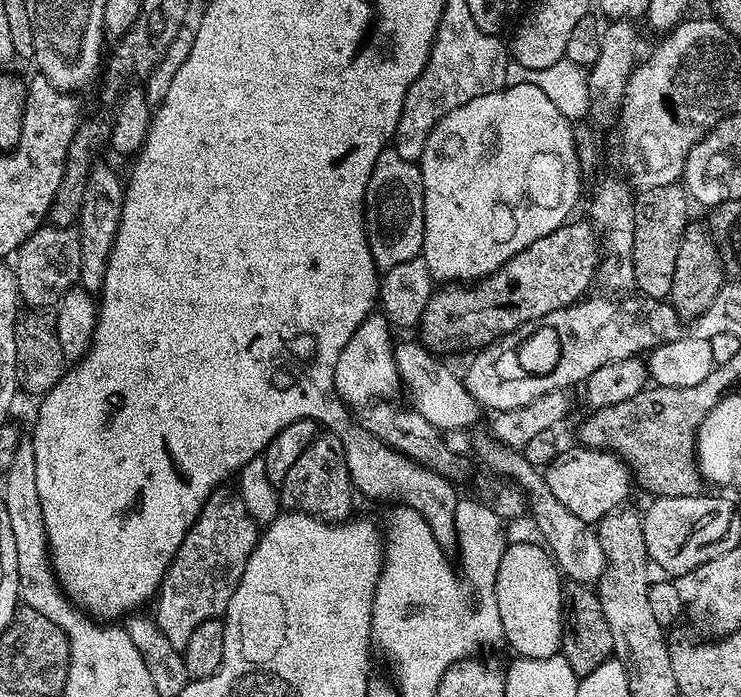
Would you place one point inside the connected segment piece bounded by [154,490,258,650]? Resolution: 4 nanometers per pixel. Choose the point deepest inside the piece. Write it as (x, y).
(203, 576)

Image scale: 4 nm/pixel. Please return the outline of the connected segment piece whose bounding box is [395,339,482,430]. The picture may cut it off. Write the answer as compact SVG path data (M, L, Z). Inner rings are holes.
M408 340L405 344L397 343L395 345L396 369L400 371L400 379L406 388L408 384L409 390L412 391L419 415L425 416L432 427L437 430L471 429L471 424L482 415L480 405L469 394L468 387L459 375L455 376L446 365L439 364L441 361L433 353L429 352L422 343L413 340Z

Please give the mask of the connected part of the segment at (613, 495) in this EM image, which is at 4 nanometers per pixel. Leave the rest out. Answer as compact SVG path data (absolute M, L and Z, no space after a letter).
M572 446L559 456L544 472L544 481L550 486L550 494L588 525L595 525L608 512L621 507L628 496L630 469L620 457L598 448Z

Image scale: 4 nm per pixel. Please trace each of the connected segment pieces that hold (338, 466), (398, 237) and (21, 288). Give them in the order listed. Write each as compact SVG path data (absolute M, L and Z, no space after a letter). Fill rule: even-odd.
M320 434L290 466L283 484L278 488L281 505L293 512L304 512L328 524L347 521L353 515L352 496L354 489L346 464L346 450L339 435ZM352 512L352 513L351 513Z
M394 150L378 154L378 162L374 162L374 170L366 182L364 227L368 230L370 254L377 269L399 266L423 253L424 187L417 161L402 158L402 154Z
M41 226L16 248L15 260L16 290L23 307L25 304L28 308L51 309L60 300L60 295L79 281L82 266L79 231L75 227Z

